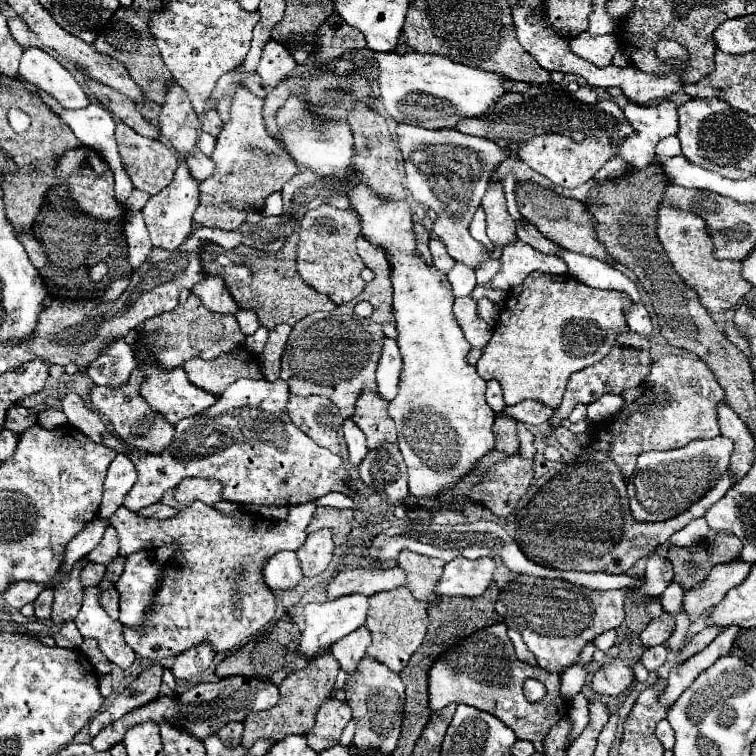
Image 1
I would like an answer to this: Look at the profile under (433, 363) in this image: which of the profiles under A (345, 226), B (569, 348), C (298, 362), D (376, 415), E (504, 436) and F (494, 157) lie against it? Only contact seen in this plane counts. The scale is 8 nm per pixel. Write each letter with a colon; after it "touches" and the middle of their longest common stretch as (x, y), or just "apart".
A: touches (359, 220)
B: touches (480, 375)
C: touches (390, 272)
D: touches (394, 422)
E: touches (494, 432)
F: touches (416, 200)

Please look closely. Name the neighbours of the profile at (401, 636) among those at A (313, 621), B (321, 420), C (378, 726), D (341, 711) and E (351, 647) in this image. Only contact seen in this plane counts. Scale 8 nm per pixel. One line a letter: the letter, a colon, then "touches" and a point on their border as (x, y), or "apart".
A: touches (367, 610)
B: apart
C: touches (382, 663)
D: apart
E: touches (371, 638)

